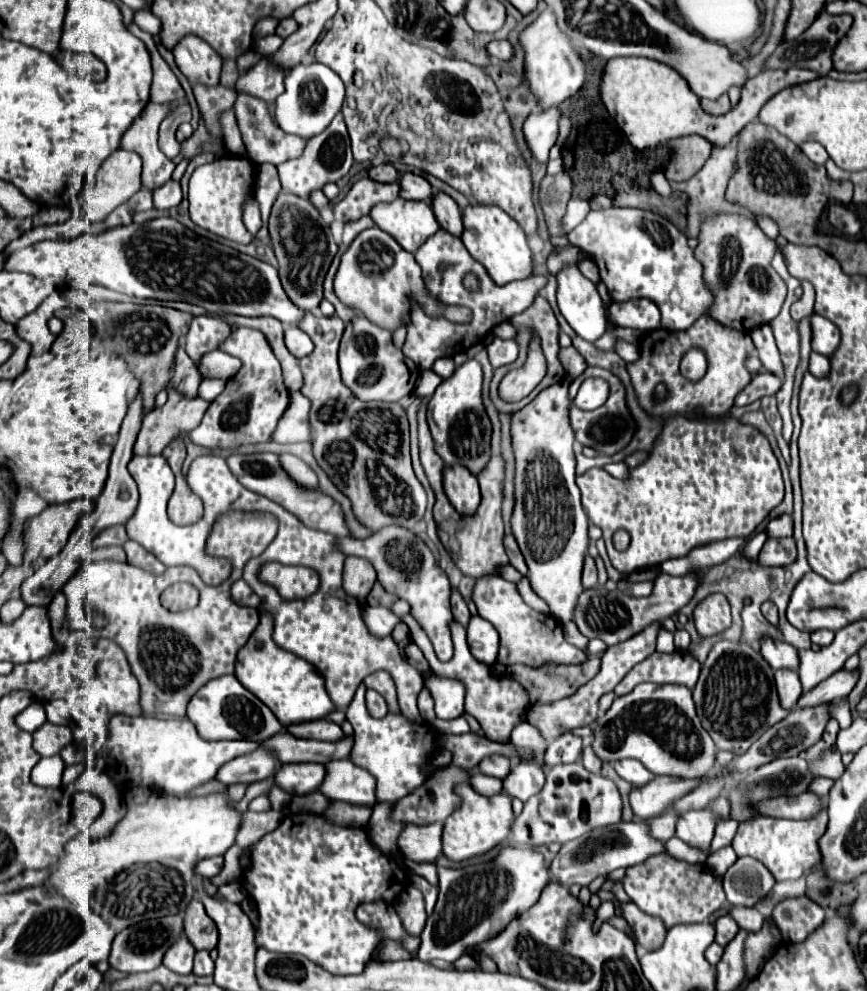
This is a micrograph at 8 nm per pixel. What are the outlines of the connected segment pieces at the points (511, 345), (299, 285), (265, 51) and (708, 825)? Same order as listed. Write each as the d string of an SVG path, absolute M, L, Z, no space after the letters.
M493 337L487 345L487 351L489 351L489 361L491 365L497 369L501 365L509 365L517 359L519 355L519 345L515 341L505 341L505 339L499 339L499 337Z
M279 193L271 209L269 233L279 261L279 277L289 299L305 311L319 307L323 299L323 279L337 253L337 243L333 241L329 225L323 221L311 201L293 193Z
M269 35L269 37L263 37L257 40L255 45L253 45L253 49L255 49L259 55L271 55L279 49L283 41L278 35Z
M709 809L701 811L687 811L681 817L677 817L677 837L689 843L691 847L707 851L713 839L717 819Z

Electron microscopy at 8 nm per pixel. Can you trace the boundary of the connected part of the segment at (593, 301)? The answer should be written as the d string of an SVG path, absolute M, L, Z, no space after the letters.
M565 267L557 275L557 303L561 315L579 337L595 343L607 331L607 313L597 287L577 267Z

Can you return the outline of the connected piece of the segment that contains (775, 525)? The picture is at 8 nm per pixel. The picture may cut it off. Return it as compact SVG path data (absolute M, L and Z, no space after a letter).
M789 515L775 517L769 521L765 531L769 537L791 537L793 535L793 517L789 517Z

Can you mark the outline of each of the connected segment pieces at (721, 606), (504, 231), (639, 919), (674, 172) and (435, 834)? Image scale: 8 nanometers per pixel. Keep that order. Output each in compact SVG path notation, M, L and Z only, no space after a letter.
M709 595L705 603L695 607L693 617L695 617L695 625L703 623L703 631L699 631L703 637L717 635L732 623L731 609L727 599L723 599L723 595Z
M469 205L463 211L463 225L465 231L461 235L463 245L471 253L473 259L477 259L489 273L489 277L497 285L505 285L515 279L525 279L533 273L533 253L527 243L525 231L499 207L487 207L487 205Z
M631 901L629 903L621 903L621 917L627 919L627 923L629 923L631 931L633 931L635 943L639 947L643 947L647 951L655 951L665 941L667 929L661 923L661 919L641 913L635 907L635 903L631 903Z
M699 135L675 139L671 141L671 147L675 149L675 155L665 169L669 181L691 179L695 173L701 171L701 167L711 157L711 143Z
M443 823L431 825L405 825L399 835L399 849L407 859L413 861L435 861L441 855Z

